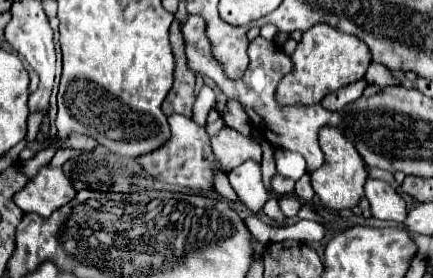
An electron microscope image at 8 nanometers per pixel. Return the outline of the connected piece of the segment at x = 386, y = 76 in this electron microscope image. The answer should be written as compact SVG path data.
M372 63L368 67L368 73L364 77L368 83L374 83L374 85L380 85L380 87L394 87L394 85L402 85L402 81L398 81L394 77L394 73L384 67L384 65L378 65L378 63Z

